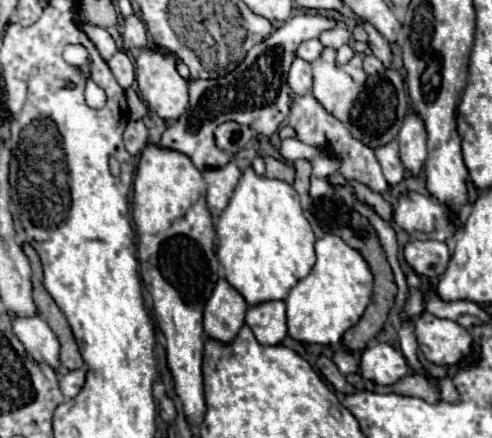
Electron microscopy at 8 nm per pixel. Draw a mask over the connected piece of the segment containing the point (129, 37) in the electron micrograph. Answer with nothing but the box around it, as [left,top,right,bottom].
[123,16,149,50]

